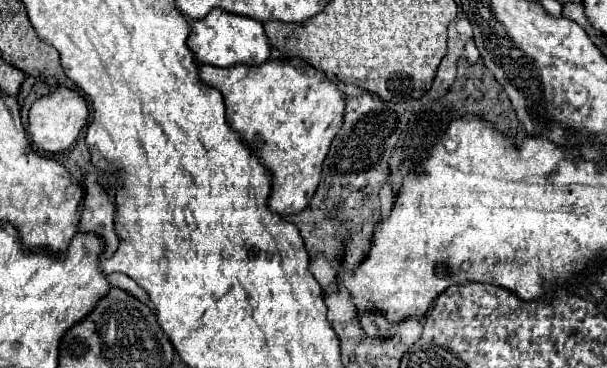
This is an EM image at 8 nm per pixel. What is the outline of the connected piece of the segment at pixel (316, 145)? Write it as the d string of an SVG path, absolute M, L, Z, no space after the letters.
M267 61L261 65L261 69L245 69L245 65L235 67L211 67L201 65L199 77L205 85L215 87L221 91L225 109L227 109L227 123L233 131L239 133L239 137L245 141L245 145L255 151L255 155L261 159L261 163L271 171L273 183L271 183L271 195L267 199L267 205L271 211L279 215L293 215L301 213L321 179L321 163L329 151L329 145L333 137L337 135L337 129L343 121L343 99L345 95L337 87L337 81L313 67L307 65L307 69L293 67L287 61Z

